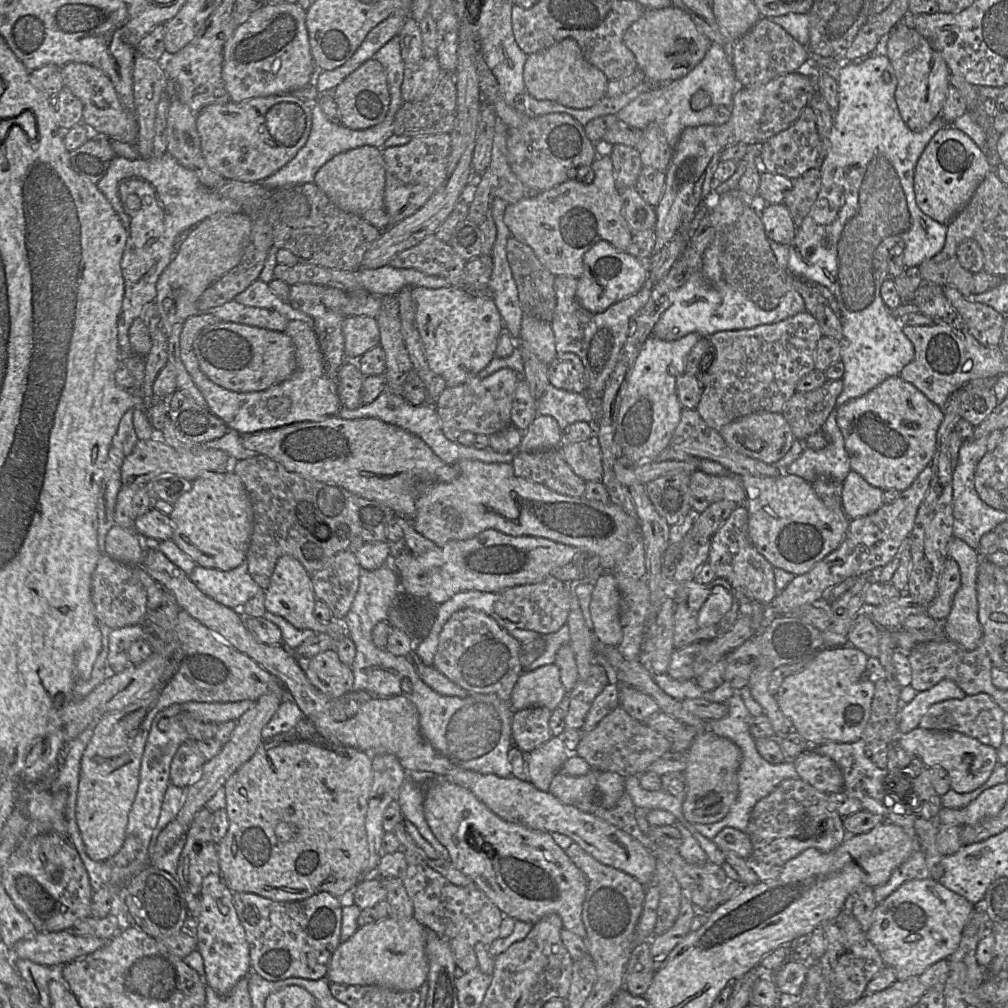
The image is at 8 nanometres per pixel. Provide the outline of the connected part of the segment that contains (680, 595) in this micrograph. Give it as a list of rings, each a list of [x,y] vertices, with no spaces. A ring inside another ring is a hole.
[[[716,578],[709,584],[700,584],[695,579],[685,582],[682,585],[676,587],[674,589],[674,601],[675,601],[675,611],[674,611],[674,633],[673,633],[673,646],[674,650],[679,650],[689,644],[692,644],[697,641],[709,641],[716,637],[719,637],[725,634],[732,625],[736,622],[739,617],[739,603],[738,598],[736,596],[735,590],[733,590],[732,586],[722,578]],[[717,586],[722,586],[732,595],[732,606],[730,610],[726,613],[723,618],[707,627],[701,627],[698,624],[698,613],[708,598],[713,589]]]

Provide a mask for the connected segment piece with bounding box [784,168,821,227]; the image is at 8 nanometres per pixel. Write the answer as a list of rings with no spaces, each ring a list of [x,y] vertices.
[[[812,168],[793,180],[793,189],[784,203],[791,212],[797,227],[809,213],[821,188],[821,171]]]

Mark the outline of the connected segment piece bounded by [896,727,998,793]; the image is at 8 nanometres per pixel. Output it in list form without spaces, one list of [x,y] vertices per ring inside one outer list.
[[[917,727],[900,734],[896,739],[896,745],[925,767],[938,766],[945,769],[950,788],[957,793],[967,793],[979,788],[987,781],[998,763],[996,749],[952,730],[929,730]]]

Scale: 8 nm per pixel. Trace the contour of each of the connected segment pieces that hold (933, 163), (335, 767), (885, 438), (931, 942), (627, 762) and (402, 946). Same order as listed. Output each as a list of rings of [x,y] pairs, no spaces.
[[[945,126],[930,139],[916,164],[914,192],[917,205],[935,221],[949,224],[991,170],[986,154],[967,134],[954,126]]]
[[[291,730],[263,740],[254,755],[224,785],[229,828],[225,837],[217,844],[217,848],[220,875],[228,888],[233,893],[253,893],[278,902],[301,901],[321,892],[330,893],[337,898],[349,896],[361,880],[370,855],[365,819],[372,774],[372,756],[369,753],[343,745],[334,738],[301,737]]]
[[[900,375],[881,382],[866,394],[849,400],[837,412],[851,471],[883,491],[906,490],[931,464],[944,411]]]
[[[913,879],[876,904],[866,935],[884,963],[895,971],[896,980],[905,980],[922,974],[956,951],[974,908],[975,905],[938,881]]]
[[[622,706],[607,714],[592,730],[581,735],[575,753],[591,768],[614,772],[623,778],[640,776],[664,753],[671,750],[672,741],[648,725],[632,718]]]
[[[386,917],[359,927],[334,950],[326,978],[330,983],[341,985],[376,985],[402,992],[418,990],[428,976],[425,953],[427,929],[414,917]]]

